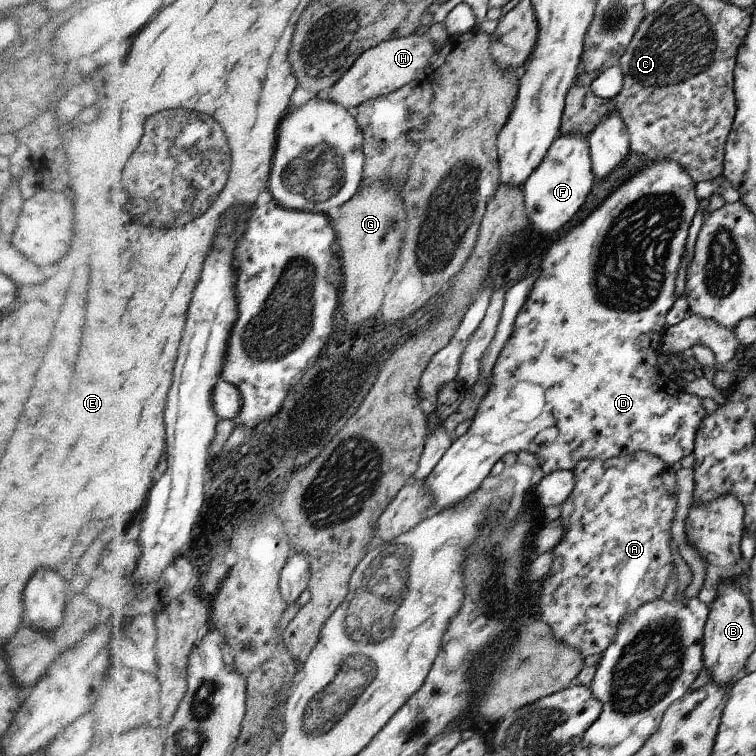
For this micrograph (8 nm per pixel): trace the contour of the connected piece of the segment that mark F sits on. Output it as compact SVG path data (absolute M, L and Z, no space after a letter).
M560 134L543 164L522 187L528 222L540 232L558 232L584 206L592 186L594 174L591 170L590 146L587 140L580 136Z

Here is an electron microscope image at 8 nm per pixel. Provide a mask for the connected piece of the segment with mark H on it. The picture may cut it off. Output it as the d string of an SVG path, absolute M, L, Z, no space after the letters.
M424 34L388 39L365 51L351 72L348 72L348 75L345 75L332 89L326 90L322 96L357 112L362 104L391 95L419 75L427 74L427 67L437 50Z

